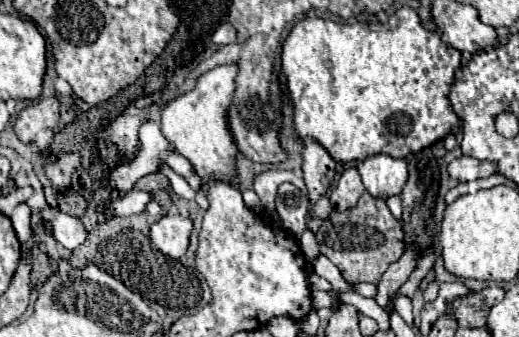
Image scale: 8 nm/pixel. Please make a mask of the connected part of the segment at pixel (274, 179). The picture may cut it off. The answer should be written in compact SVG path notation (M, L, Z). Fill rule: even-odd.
M270 169L270 171L264 171L264 173L260 173L260 175L254 177L254 191L256 191L256 195L260 197L260 203L264 205L266 211L272 211L272 209L274 209L276 189L278 189L278 185L284 183L284 181L290 181L290 183L298 185L300 191L306 195L304 179L302 179L302 175L298 177L298 173L284 171L284 169Z

